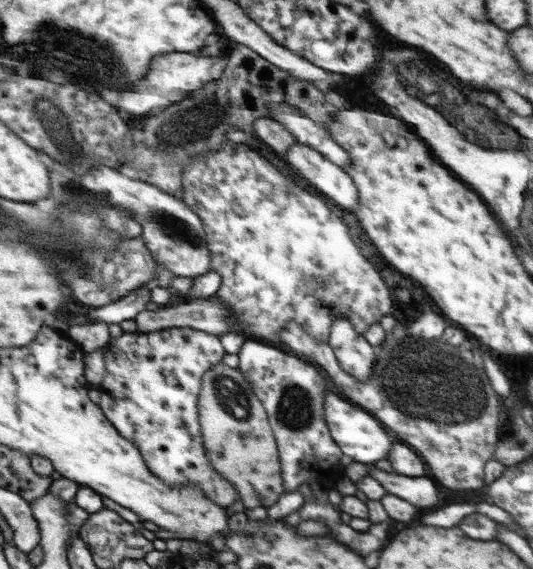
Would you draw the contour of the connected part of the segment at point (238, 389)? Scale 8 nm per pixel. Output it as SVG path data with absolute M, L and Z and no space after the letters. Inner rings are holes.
M222 361L222 364L216 365L206 373L205 386L201 391L200 412L202 428L206 434L206 450L210 450L210 460L214 462L214 466L218 466L218 470L228 472L228 474L224 474L228 482L232 482L238 491L242 490L244 506L269 508L276 504L280 495L286 492L287 488L281 470L280 449L272 433L267 413L255 395L250 381L244 378L240 369L230 368Z

